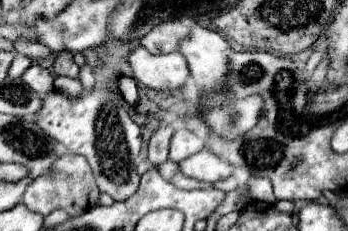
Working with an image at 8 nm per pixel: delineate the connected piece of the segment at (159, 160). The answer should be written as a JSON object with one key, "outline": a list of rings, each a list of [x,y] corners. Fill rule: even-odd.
{"outline":[[[159,128],[149,140],[149,162],[159,166],[167,160],[169,154],[169,140],[173,136],[173,128]]]}

